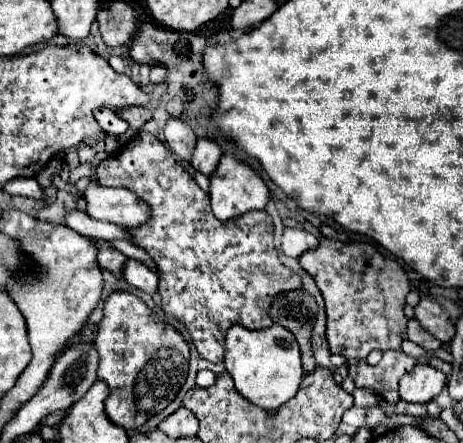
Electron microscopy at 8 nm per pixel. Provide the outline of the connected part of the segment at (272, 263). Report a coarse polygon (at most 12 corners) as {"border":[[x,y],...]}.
{"border":[[155,135],[97,165],[153,211],[127,229],[163,311],[221,363],[301,277],[265,211],[219,221]]}

